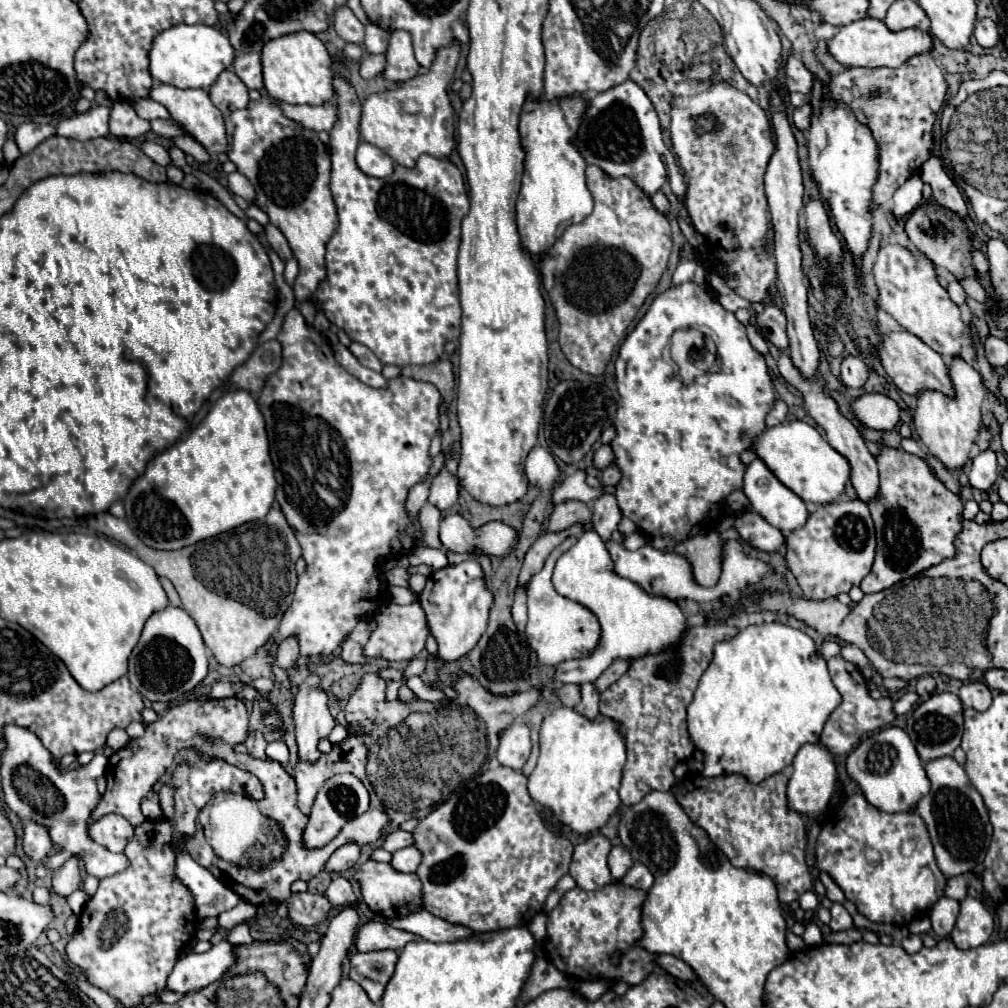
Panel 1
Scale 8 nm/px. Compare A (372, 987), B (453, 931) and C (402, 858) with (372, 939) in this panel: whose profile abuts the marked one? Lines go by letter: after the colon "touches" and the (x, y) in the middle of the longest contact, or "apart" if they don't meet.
A: touches (375, 950)
B: touches (400, 929)
C: apart

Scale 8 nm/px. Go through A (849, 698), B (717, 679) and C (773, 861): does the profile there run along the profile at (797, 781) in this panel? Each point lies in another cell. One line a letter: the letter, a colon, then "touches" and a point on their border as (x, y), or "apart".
A: touches (826, 747)
B: touches (799, 748)
C: touches (787, 798)

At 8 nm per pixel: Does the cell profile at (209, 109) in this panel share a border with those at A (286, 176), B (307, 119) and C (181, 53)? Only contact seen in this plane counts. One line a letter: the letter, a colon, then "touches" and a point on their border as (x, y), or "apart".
A: touches (226, 134)
B: apart
C: touches (180, 87)

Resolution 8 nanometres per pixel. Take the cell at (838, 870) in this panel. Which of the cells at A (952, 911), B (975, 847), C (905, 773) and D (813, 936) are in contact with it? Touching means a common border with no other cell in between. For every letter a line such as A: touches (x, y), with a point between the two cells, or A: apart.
A: touches (935, 902)
B: touches (931, 843)
C: touches (879, 808)
D: apart

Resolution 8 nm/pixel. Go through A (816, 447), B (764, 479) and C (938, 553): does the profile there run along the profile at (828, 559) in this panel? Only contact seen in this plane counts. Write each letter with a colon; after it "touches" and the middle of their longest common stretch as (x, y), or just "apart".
A: touches (829, 502)
B: touches (799, 527)
C: touches (875, 540)

